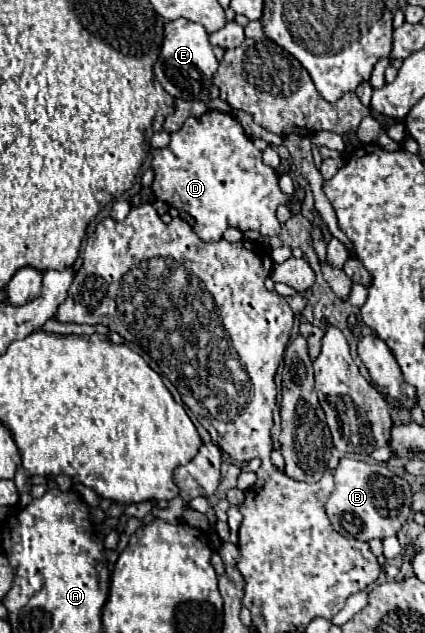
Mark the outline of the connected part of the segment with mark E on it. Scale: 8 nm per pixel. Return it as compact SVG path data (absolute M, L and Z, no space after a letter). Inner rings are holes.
M185 18L165 24L161 54L153 68L155 78L161 82L165 92L169 92L173 98L179 98L179 100L209 102L211 92L213 92L213 74L217 72L217 66L219 66L219 62L213 54L209 34L205 32L205 28L201 24L189 22Z

